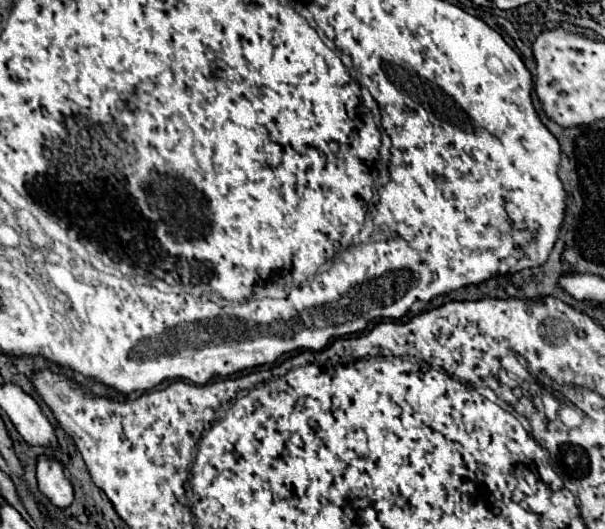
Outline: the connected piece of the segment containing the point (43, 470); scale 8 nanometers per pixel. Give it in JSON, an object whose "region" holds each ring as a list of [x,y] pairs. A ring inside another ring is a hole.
{"region":[[[39,457],[37,461],[37,485],[39,491],[57,509],[67,509],[73,503],[73,487],[65,479],[63,465],[51,457]]]}

